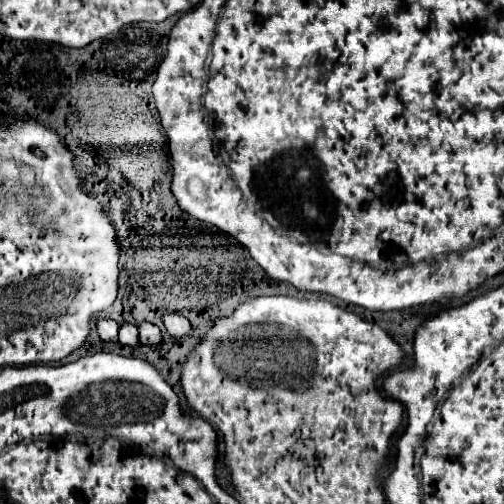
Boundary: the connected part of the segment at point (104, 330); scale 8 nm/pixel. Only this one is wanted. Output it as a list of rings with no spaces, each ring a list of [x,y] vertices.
[[[105,317],[97,319],[97,333],[103,341],[113,341],[117,337],[117,329],[119,325],[113,319],[105,319]]]

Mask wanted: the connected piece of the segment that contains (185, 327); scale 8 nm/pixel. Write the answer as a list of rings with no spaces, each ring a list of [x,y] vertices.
[[[165,313],[163,315],[163,325],[165,325],[167,333],[173,335],[173,337],[183,337],[191,331],[191,323],[179,313]]]

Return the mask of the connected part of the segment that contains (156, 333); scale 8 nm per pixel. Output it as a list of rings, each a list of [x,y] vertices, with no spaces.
[[[143,321],[143,323],[137,325],[137,329],[139,329],[139,341],[143,345],[157,345],[161,341],[161,331],[153,323]]]

